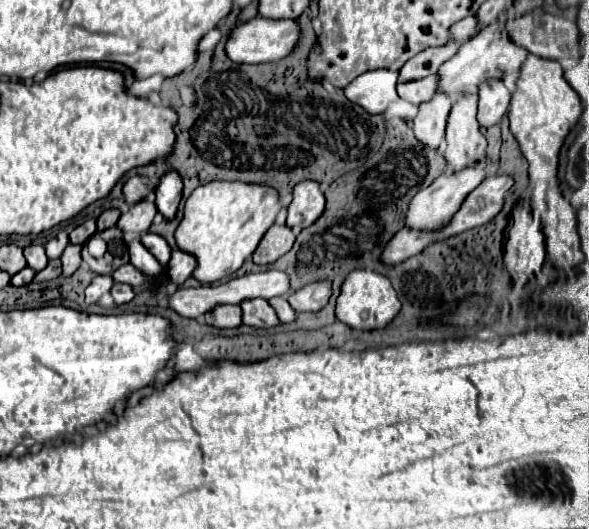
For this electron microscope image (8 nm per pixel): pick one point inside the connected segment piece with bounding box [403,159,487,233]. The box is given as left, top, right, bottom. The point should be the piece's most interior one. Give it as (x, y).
(431, 209)

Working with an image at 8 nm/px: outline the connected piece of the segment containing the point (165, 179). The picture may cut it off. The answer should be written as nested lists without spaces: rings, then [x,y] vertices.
[[[169,171],[165,175],[161,175],[157,187],[155,187],[155,205],[157,211],[165,217],[165,219],[173,219],[181,201],[181,189],[183,189],[183,181],[179,177],[177,171]]]

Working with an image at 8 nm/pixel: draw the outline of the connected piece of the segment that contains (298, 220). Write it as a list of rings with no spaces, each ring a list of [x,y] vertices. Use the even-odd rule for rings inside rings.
[[[315,181],[297,183],[291,195],[293,199],[287,207],[287,227],[291,227],[297,233],[315,223],[315,219],[319,219],[325,207],[325,199],[319,189],[319,183]]]

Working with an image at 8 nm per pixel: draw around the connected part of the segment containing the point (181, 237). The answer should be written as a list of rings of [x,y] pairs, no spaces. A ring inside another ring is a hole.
[[[215,181],[197,187],[185,201],[183,219],[175,229],[175,243],[181,251],[197,259],[193,277],[199,283],[213,283],[235,273],[257,249],[259,241],[279,213],[277,191],[271,187]]]

